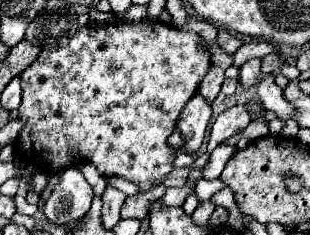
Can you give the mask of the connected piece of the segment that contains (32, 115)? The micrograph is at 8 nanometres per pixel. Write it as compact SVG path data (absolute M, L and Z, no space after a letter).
M153 18L111 24L89 22L69 38L69 44L57 46L57 50L43 50L21 74L23 102L17 116L23 120L23 130L17 138L17 156L23 156L27 164L45 174L61 172L77 162L89 162L101 176L133 180L145 192L173 170L175 154L167 138L207 70L209 52L199 56L199 36L195 32L181 32Z

